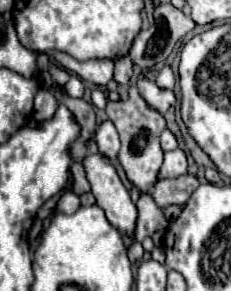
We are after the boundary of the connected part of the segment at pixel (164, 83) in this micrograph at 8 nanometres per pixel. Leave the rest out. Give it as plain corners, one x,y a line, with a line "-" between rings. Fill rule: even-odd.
164,65
156,77
156,85
162,87
162,89
174,89
176,81
174,81
174,75
172,75
172,69
168,65

